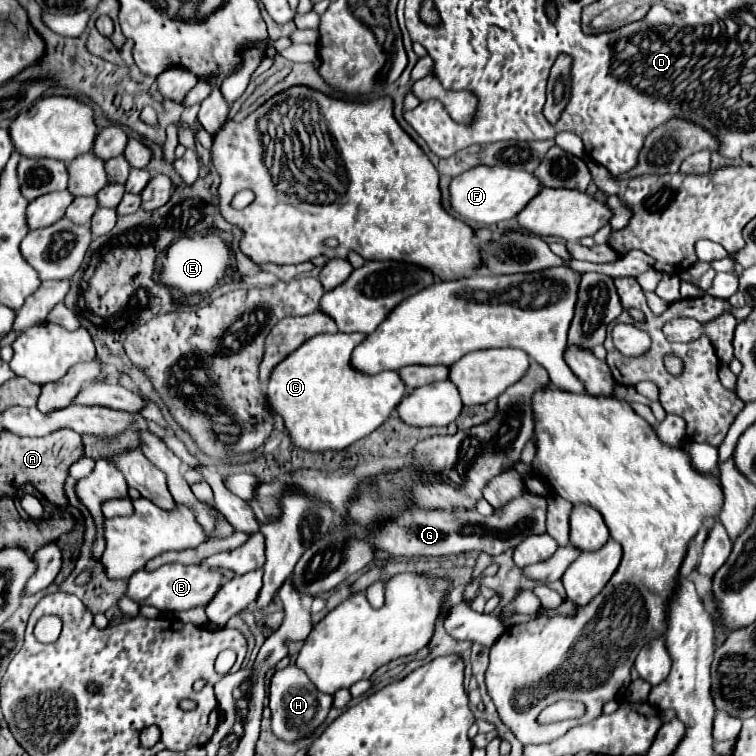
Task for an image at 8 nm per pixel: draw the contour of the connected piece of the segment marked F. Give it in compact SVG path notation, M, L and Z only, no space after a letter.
M476 167L454 177L450 183L454 211L466 221L482 225L514 219L528 205L528 201L540 193L540 189L542 183L538 181L538 177L522 169L508 169L508 167Z

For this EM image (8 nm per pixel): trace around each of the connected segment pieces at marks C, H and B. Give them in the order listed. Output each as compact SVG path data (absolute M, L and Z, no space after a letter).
M340 331L316 335L272 371L268 383L270 409L284 417L286 431L296 447L310 451L346 449L378 429L406 395L398 371L364 375L352 367L352 351L366 337L364 333Z
M294 663L274 671L270 679L270 709L272 709L272 731L276 737L284 741L296 741L304 735L310 735L312 731L316 731L318 725L324 723L330 707L332 707L332 697L320 693L308 679L308 675Z
M170 563L162 565L156 571L146 571L140 569L128 579L126 587L126 597L130 597L138 605L154 605L160 611L186 611L196 605L208 605L210 599L216 595L220 589L220 579L222 575L218 571L208 571L206 567L200 565L182 565L182 563Z

